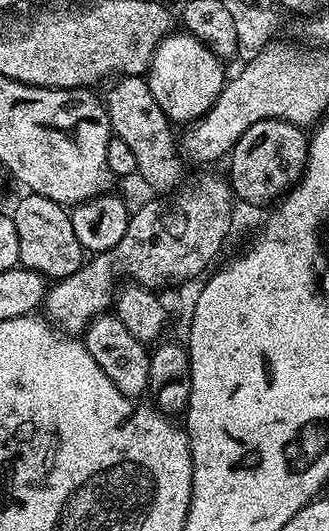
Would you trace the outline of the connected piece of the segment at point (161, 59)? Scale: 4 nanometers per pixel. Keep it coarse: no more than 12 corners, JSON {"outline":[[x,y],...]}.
{"outline":[[185,30],[161,40],[147,79],[174,125],[207,114],[226,65]]}

